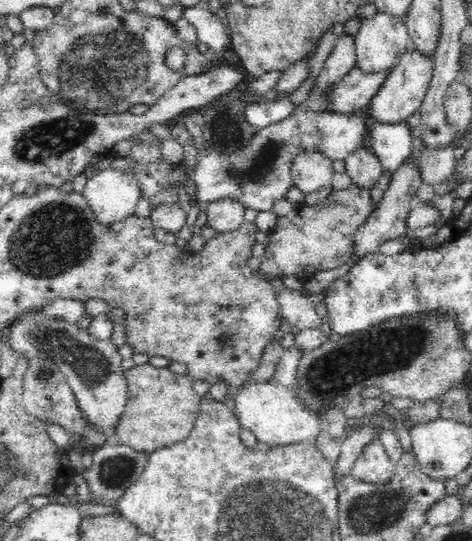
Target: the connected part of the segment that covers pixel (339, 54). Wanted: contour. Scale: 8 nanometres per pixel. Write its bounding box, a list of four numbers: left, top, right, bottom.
[303,34,356,113]

